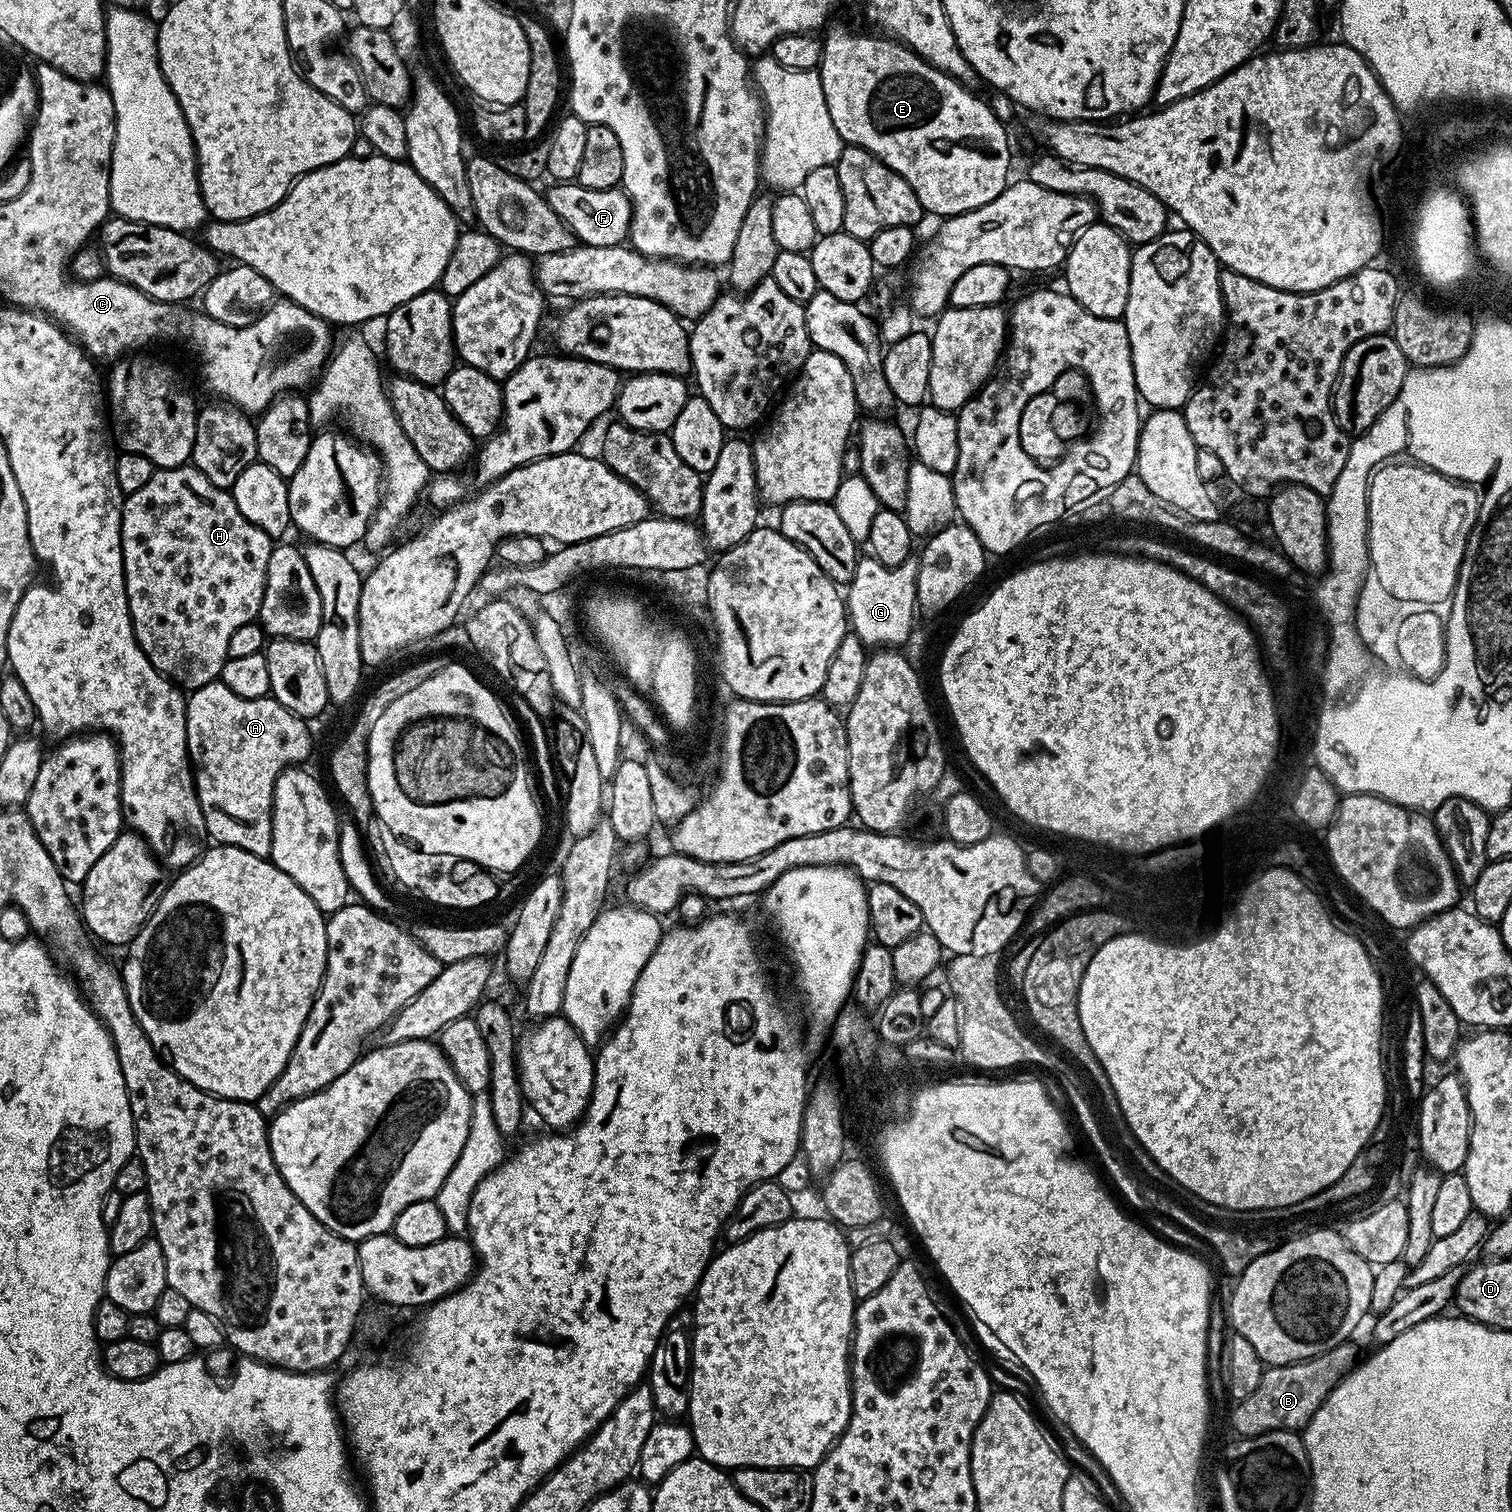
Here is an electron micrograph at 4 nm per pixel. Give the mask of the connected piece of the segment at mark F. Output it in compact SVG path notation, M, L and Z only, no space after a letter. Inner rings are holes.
M556 182L551 186L553 188L547 189L546 192L550 210L554 210L554 214L576 235L576 239L580 244L614 246L615 244L624 244L629 239L632 227L632 204L629 202L627 194L624 193L623 187L590 190L575 182Z

